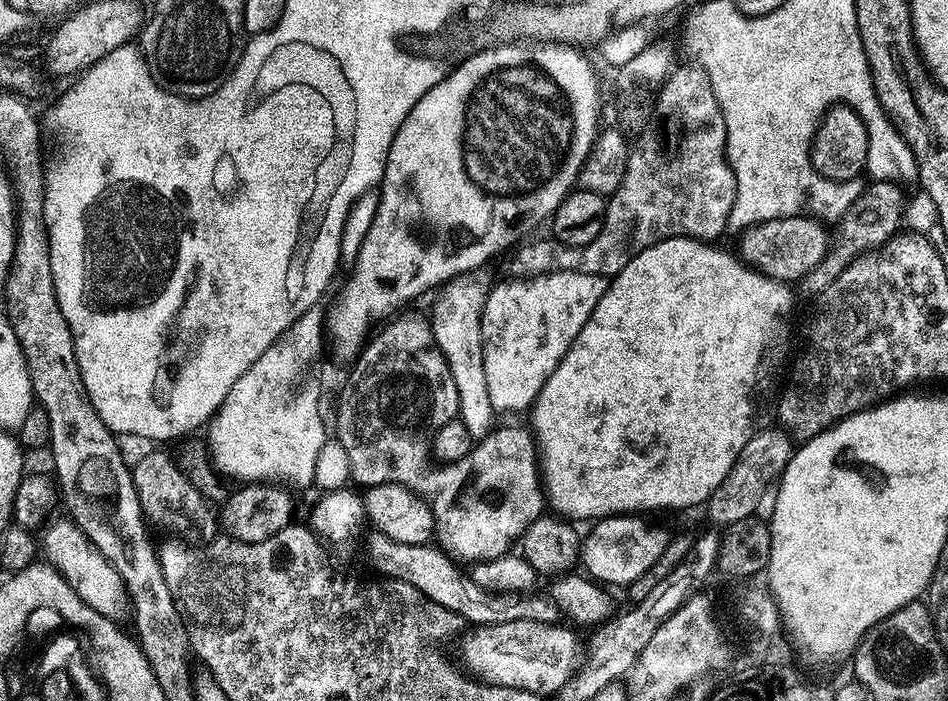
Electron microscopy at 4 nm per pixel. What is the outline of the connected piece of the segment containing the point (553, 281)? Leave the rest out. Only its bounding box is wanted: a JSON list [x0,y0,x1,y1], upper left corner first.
[480,270,606,413]

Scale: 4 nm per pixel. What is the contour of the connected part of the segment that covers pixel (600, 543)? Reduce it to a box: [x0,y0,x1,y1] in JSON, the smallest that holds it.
[578,514,670,584]

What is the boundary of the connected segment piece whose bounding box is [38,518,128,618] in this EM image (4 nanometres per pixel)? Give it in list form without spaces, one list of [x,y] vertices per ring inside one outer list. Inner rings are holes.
[[[63,519],[50,521],[44,537],[41,540],[39,537],[38,544],[42,549],[43,559],[60,573],[60,577],[74,590],[74,594],[78,594],[78,598],[86,602],[86,606],[98,610],[98,614],[103,616],[120,618],[123,612],[125,615],[128,597],[120,576],[112,569],[105,556],[84,537],[83,530],[73,524],[71,519]]]

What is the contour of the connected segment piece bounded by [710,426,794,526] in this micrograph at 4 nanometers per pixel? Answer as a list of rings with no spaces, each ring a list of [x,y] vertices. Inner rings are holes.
[[[783,427],[764,428],[753,431],[751,438],[742,446],[734,466],[726,478],[712,492],[710,507],[712,507],[712,520],[716,524],[729,526],[739,520],[749,519],[752,512],[760,504],[764,491],[773,487],[774,481],[784,473],[784,468],[790,462],[794,451],[793,437]]]

